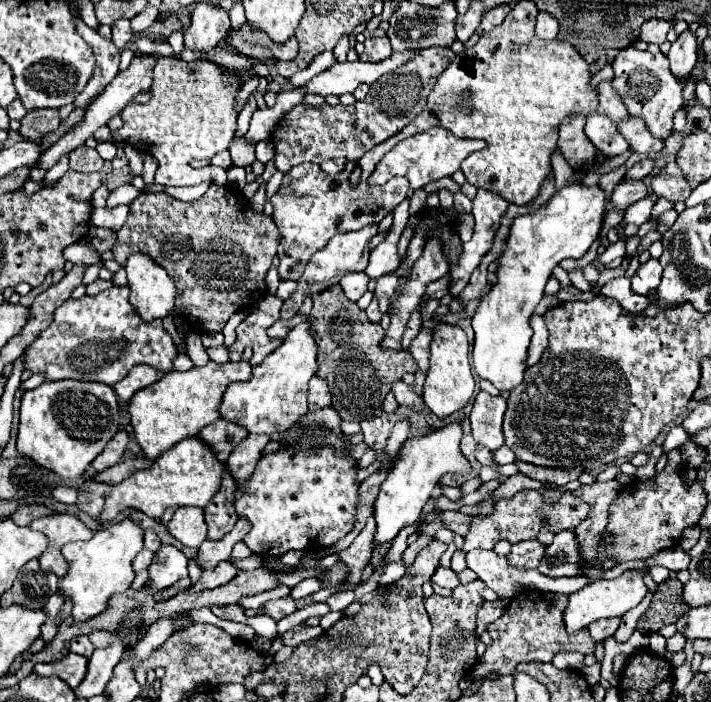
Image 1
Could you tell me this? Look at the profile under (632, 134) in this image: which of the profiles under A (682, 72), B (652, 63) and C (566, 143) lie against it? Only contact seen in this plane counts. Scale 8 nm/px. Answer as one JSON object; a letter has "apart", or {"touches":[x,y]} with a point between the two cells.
{"A":"apart","B":{"touches":[646,125]},"C":"apart"}

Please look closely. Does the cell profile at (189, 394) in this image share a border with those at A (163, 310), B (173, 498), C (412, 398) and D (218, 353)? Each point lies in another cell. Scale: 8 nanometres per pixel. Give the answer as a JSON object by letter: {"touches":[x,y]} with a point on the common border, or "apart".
{"A":"apart","B":{"touches":[185,438]},"C":"apart","D":{"touches":[219,363]}}

